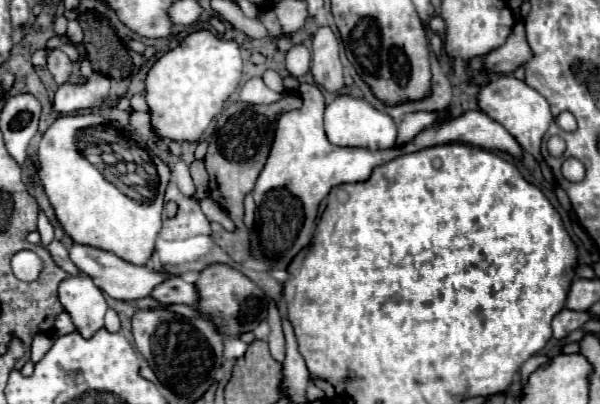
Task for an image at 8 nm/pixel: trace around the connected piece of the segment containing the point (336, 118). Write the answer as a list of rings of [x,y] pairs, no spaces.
[[[337,95],[333,103],[329,103],[325,109],[325,133],[327,133],[327,139],[337,147],[363,147],[369,151],[381,151],[395,145],[397,125],[389,115],[373,109],[363,99]]]

